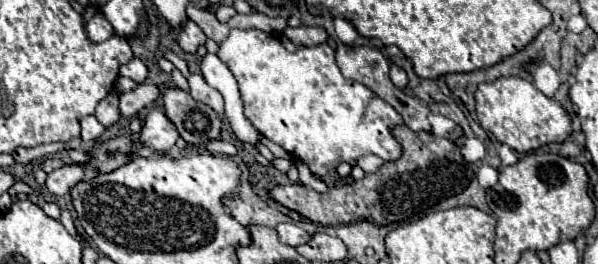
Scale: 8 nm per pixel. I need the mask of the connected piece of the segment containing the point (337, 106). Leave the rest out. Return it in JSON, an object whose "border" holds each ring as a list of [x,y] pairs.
{"border":[[[232,29],[230,35],[220,43],[220,59],[230,67],[240,85],[244,115],[248,117],[248,121],[266,139],[284,147],[296,159],[304,161],[314,175],[324,177],[332,173],[340,163],[350,163],[354,167],[358,157],[362,155],[378,155],[382,161],[400,159],[400,143],[392,137],[392,129],[404,123],[400,113],[392,105],[376,97],[376,93],[372,93],[362,83],[346,79],[340,73],[332,47],[328,43],[298,47],[294,53],[290,53],[272,33],[264,33],[260,29]]]}

